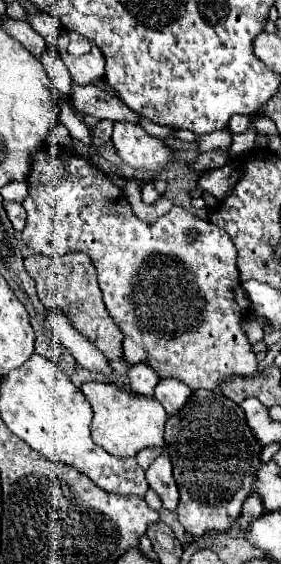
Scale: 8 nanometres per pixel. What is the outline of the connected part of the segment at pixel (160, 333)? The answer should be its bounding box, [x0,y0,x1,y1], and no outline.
[22,143,258,389]

